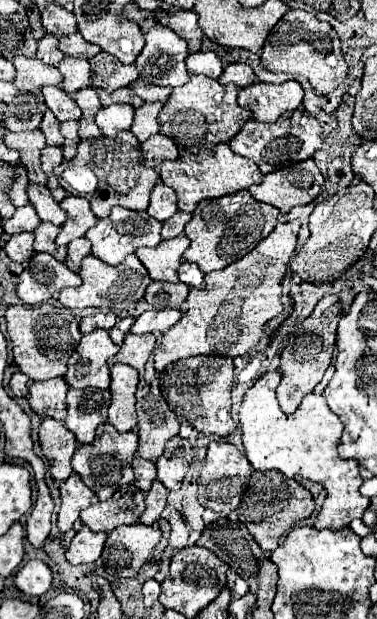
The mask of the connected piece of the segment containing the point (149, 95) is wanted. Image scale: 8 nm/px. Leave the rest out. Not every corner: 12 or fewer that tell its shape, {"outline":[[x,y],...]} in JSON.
{"outline":[[130,84],[144,102],[166,102],[172,88]]}

